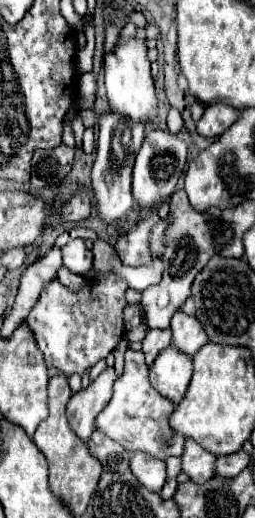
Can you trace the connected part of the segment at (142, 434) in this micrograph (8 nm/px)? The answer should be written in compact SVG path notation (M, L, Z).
M126 351L126 365L122 375L114 383L114 393L102 413L96 417L96 429L106 433L110 439L118 441L128 451L144 451L150 457L158 457L166 461L172 455L182 455L184 451L184 437L172 433L168 419L174 411L168 399L164 399L158 391L152 389L148 381L148 367L144 363L142 351Z

